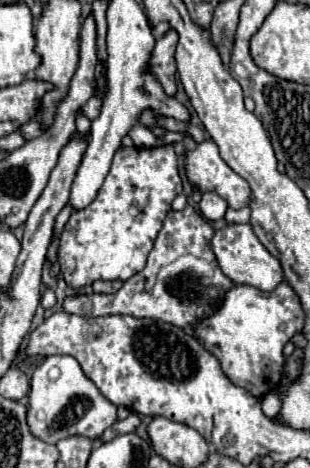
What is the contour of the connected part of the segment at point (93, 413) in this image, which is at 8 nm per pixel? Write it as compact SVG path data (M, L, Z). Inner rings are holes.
M50 355L40 361L34 369L30 381L30 397L28 397L28 427L36 439L44 443L56 445L60 439L70 435L82 435L88 439L100 439L102 431L116 421L116 405L110 403L98 387L84 375L80 363L72 355ZM72 411L72 419L62 421L60 429L54 423L60 421L60 415Z

